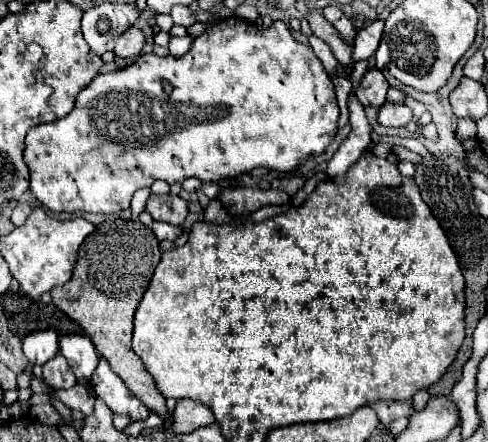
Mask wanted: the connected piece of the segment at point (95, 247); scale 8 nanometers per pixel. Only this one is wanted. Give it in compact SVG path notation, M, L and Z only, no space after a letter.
M107 216L101 226L85 240L79 250L79 260L73 278L61 288L51 290L53 304L75 320L91 338L97 352L109 362L111 370L127 384L127 388L159 418L167 424L171 414L165 406L163 394L155 388L153 376L145 370L141 358L131 350L133 314L147 290L153 270L161 260L159 240L139 220L123 220L119 216Z

